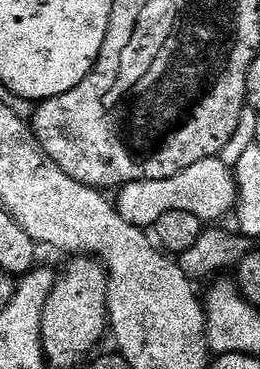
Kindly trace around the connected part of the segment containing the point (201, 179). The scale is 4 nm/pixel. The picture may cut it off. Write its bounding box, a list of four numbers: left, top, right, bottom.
[133,157,236,228]

